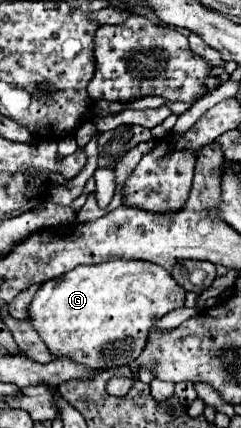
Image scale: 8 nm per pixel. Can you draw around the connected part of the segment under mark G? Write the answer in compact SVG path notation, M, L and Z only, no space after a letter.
M106 261L102 265L80 265L70 273L44 283L28 307L28 321L38 331L54 357L70 357L70 361L86 369L112 369L130 365L146 347L152 325L166 313L184 305L184 289L176 285L172 275L148 261Z

